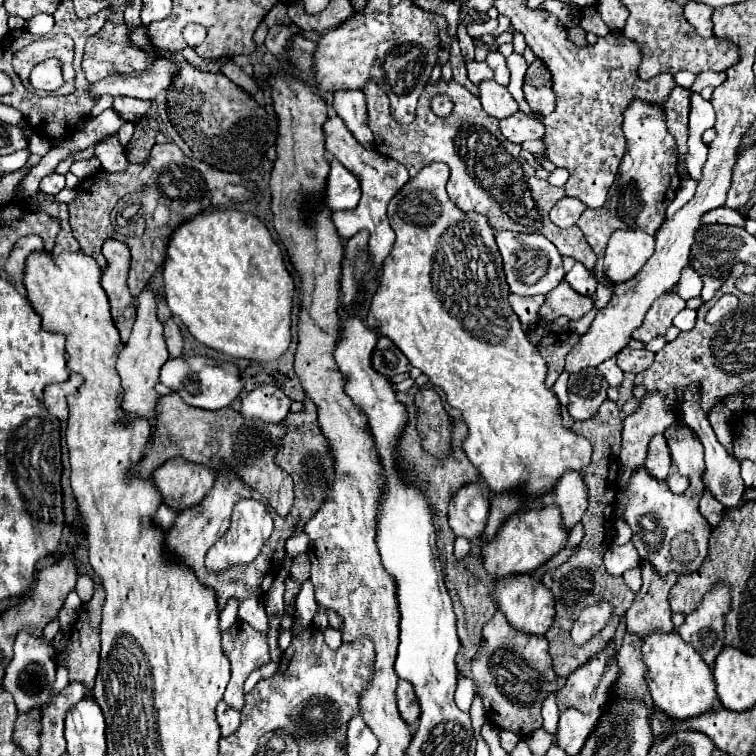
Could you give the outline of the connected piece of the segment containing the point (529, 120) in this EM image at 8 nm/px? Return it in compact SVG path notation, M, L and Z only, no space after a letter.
M522 112L512 114L510 118L500 120L500 132L514 144L522 144L526 140L540 140L544 138L544 124L532 116Z

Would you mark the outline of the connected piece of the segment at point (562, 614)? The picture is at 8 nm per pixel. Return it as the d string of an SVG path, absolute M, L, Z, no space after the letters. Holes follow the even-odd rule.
M604 400L604 404L598 408L598 412L584 420L584 422L574 422L572 432L588 438L592 442L594 454L592 454L592 462L588 466L588 470L584 470L584 484L588 488L588 508L582 516L582 524L584 524L584 538L580 542L580 546L576 548L576 552L558 568L548 570L542 576L542 584L546 588L552 590L554 600L556 600L556 618L552 628L546 634L546 640L550 642L550 656L554 662L554 672L560 678L568 678L568 674L572 670L576 670L576 666L584 664L588 658L592 658L598 650L602 650L602 646L606 646L606 642L614 636L614 630L622 618L622 614L626 614L626 610L632 606L634 602L634 592L624 584L624 578L620 576L610 576L604 568L602 556L606 552L606 548L610 548L612 540L614 540L614 532L616 532L616 518L614 518L614 500L616 500L616 470L618 470L618 456L620 456L620 432L622 432L622 420L620 420L620 410L616 406L616 402L612 400ZM600 600L608 600L612 604L612 618L608 622L608 628L598 632L590 642L576 646L570 638L570 630L572 624L576 622L576 618L580 616L580 612Z

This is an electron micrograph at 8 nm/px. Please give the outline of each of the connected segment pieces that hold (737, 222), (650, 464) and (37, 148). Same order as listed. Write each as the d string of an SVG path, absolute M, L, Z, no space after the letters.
M720 206L720 208L714 208L712 212L706 212L706 214L700 218L700 224L702 224L702 226L706 226L706 224L744 226L744 218L742 218L740 214L736 214L736 210L726 208L726 206Z
M656 434L656 438L652 438L652 442L648 444L648 458L644 468L648 470L648 474L656 480L664 480L668 476L670 470L670 450L666 444L666 438L662 434Z
M32 130L32 136L30 136L30 140L28 140L28 150L30 150L32 154L44 156L44 154L50 150L50 140L44 138L44 136L40 136L40 134L36 134L36 132Z

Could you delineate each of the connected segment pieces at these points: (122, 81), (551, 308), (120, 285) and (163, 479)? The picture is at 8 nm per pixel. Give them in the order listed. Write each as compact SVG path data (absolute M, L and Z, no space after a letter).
M152 60L142 72L132 74L114 74L100 82L90 84L88 94L90 98L98 98L104 94L110 96L130 96L138 100L154 100L158 92L164 92L170 82L172 74L176 74L176 68L172 62L166 60Z
M562 280L552 292L546 294L546 302L540 306L538 320L534 324L526 326L526 332L534 330L542 322L552 322L560 316L566 316L570 320L578 320L590 310L592 310L592 298L574 292L570 288L570 284L566 280Z
M106 240L102 246L102 254L108 260L108 266L102 274L102 288L106 290L106 296L110 300L110 314L120 330L120 338L126 344L128 336L132 332L132 324L136 318L136 306L134 298L128 292L126 278L128 278L128 266L130 266L130 250L118 240Z
M168 462L154 474L154 484L162 494L162 502L174 510L196 506L212 488L216 474L206 466L192 466L188 462Z

